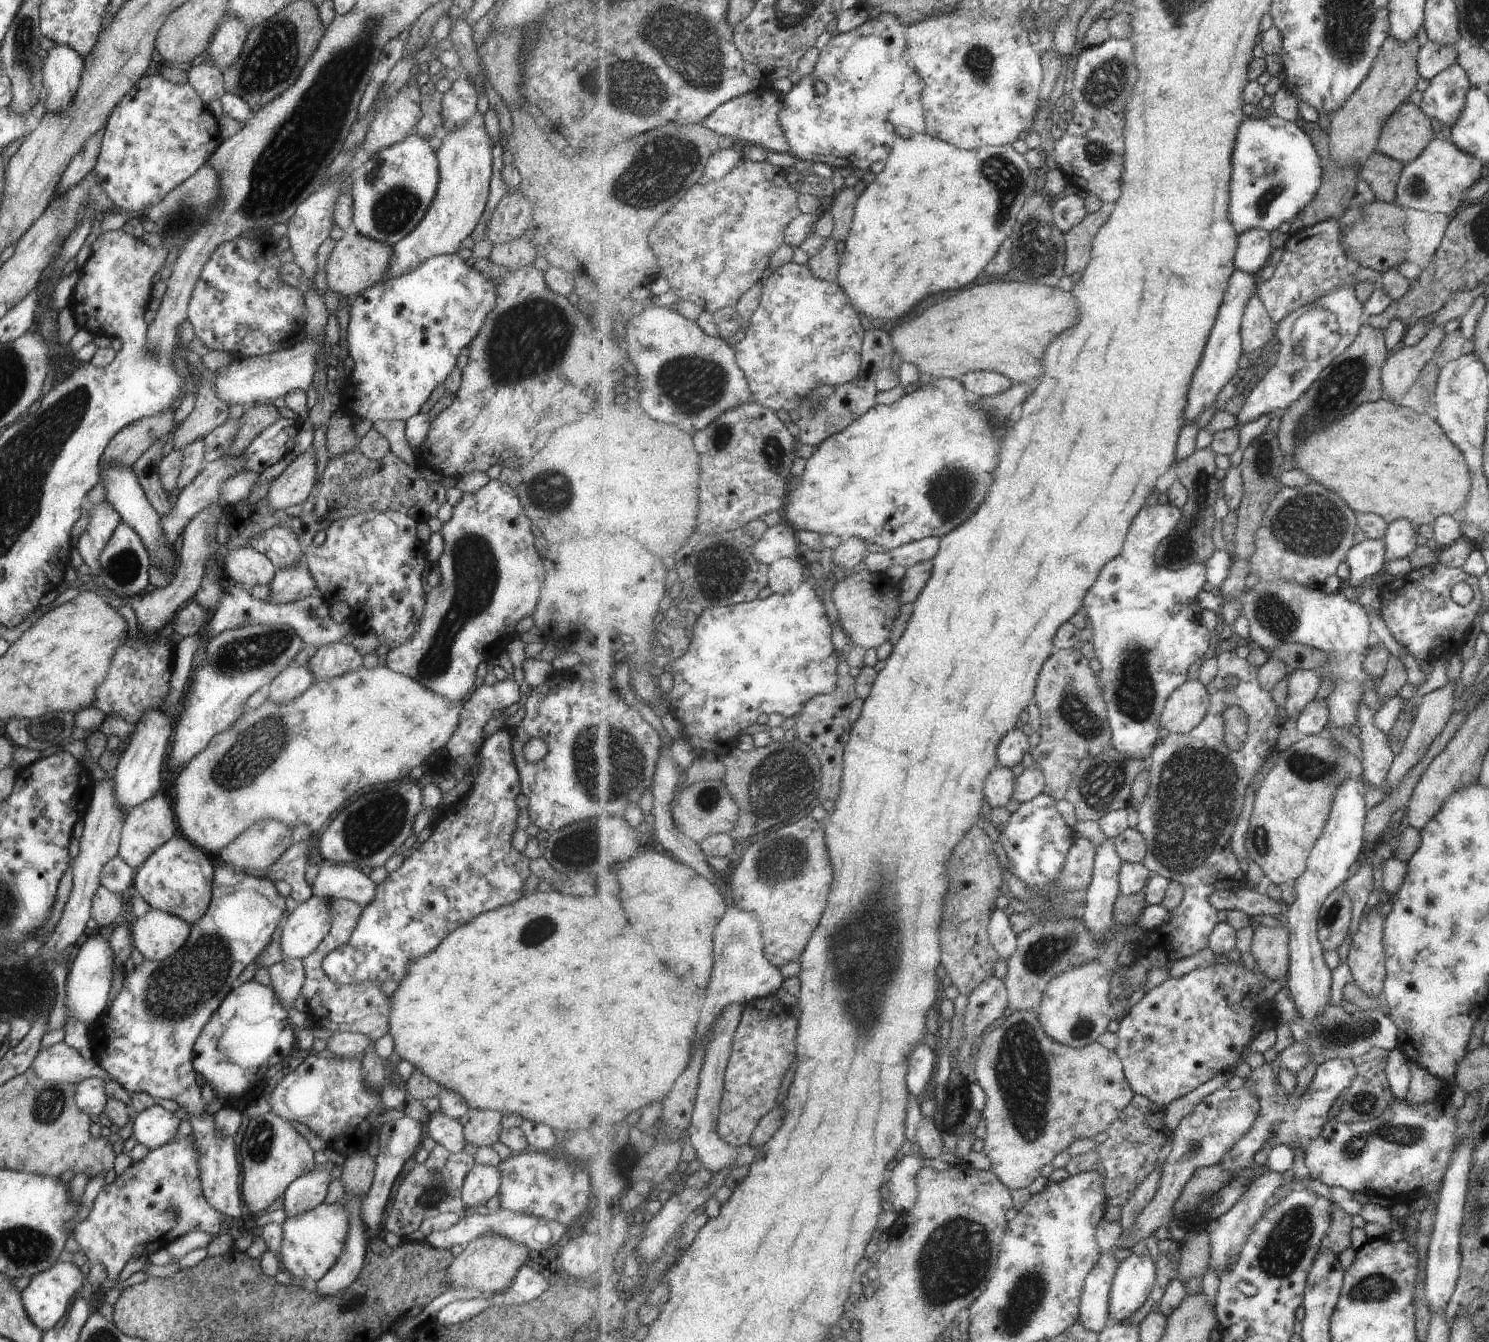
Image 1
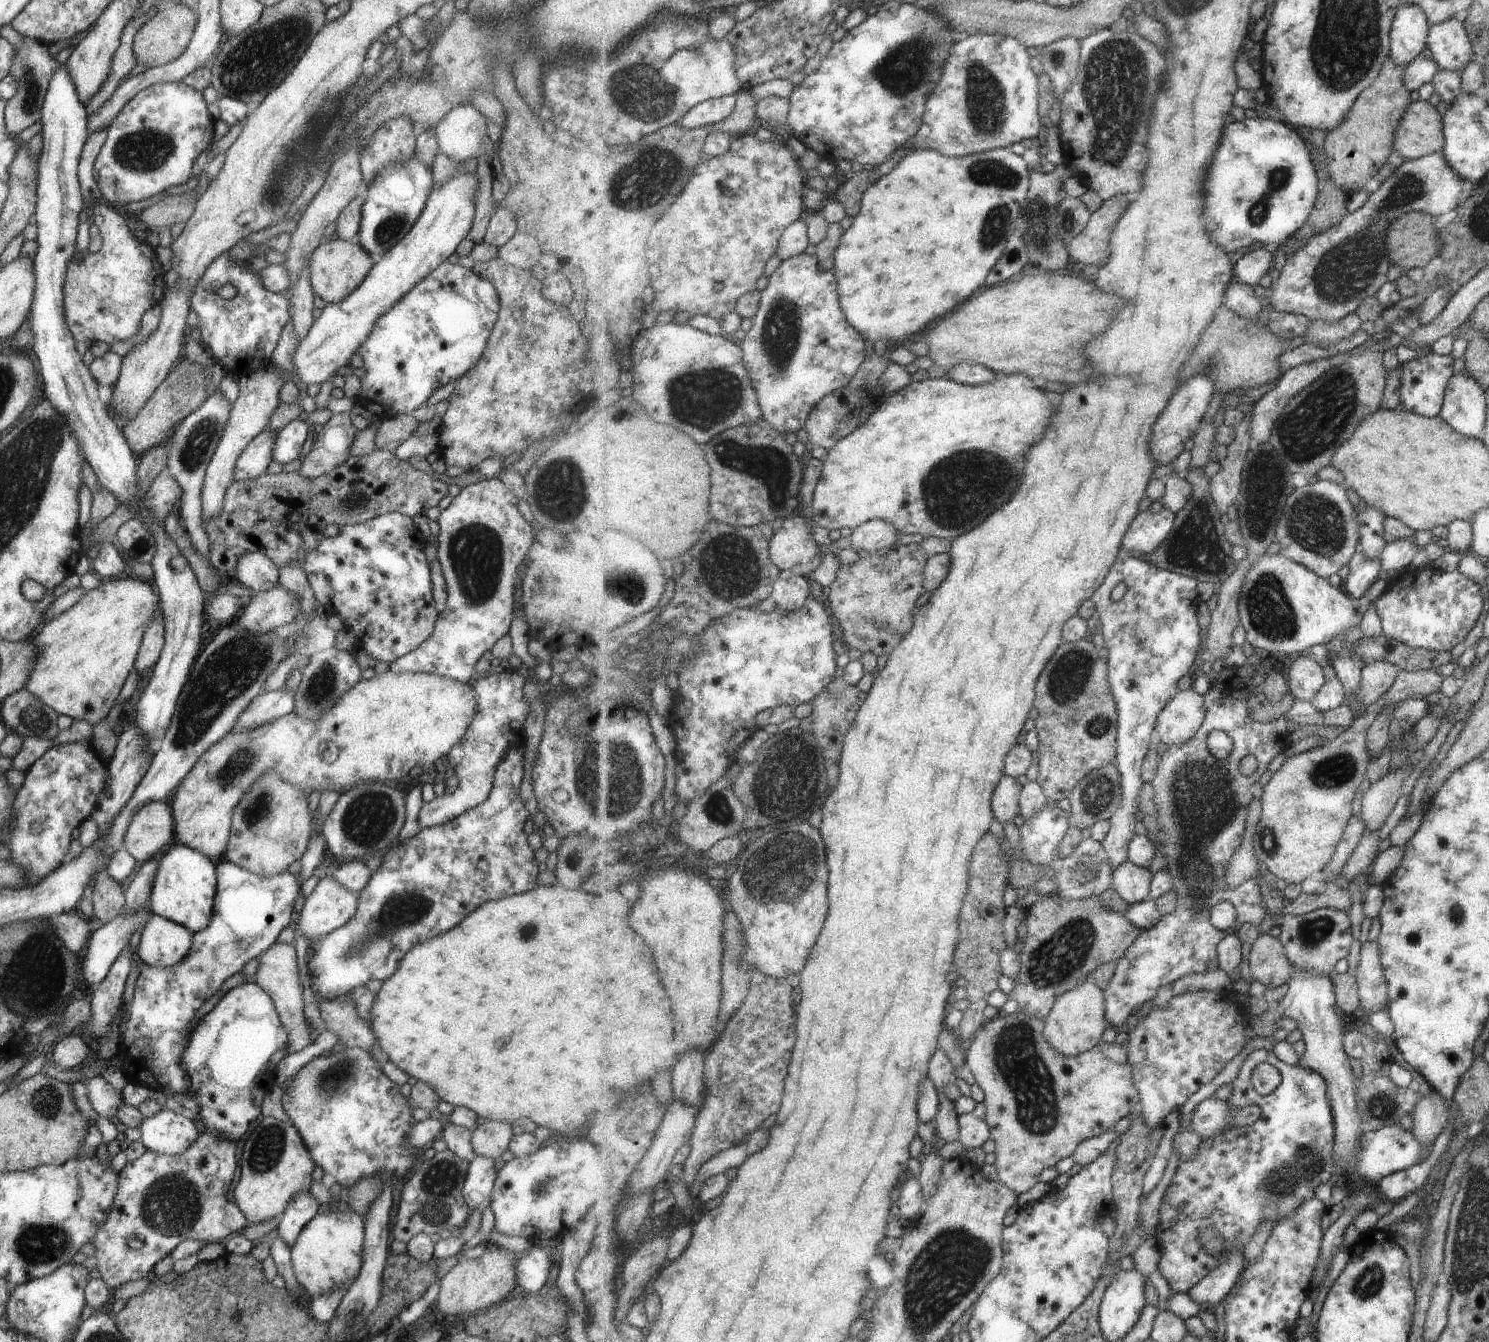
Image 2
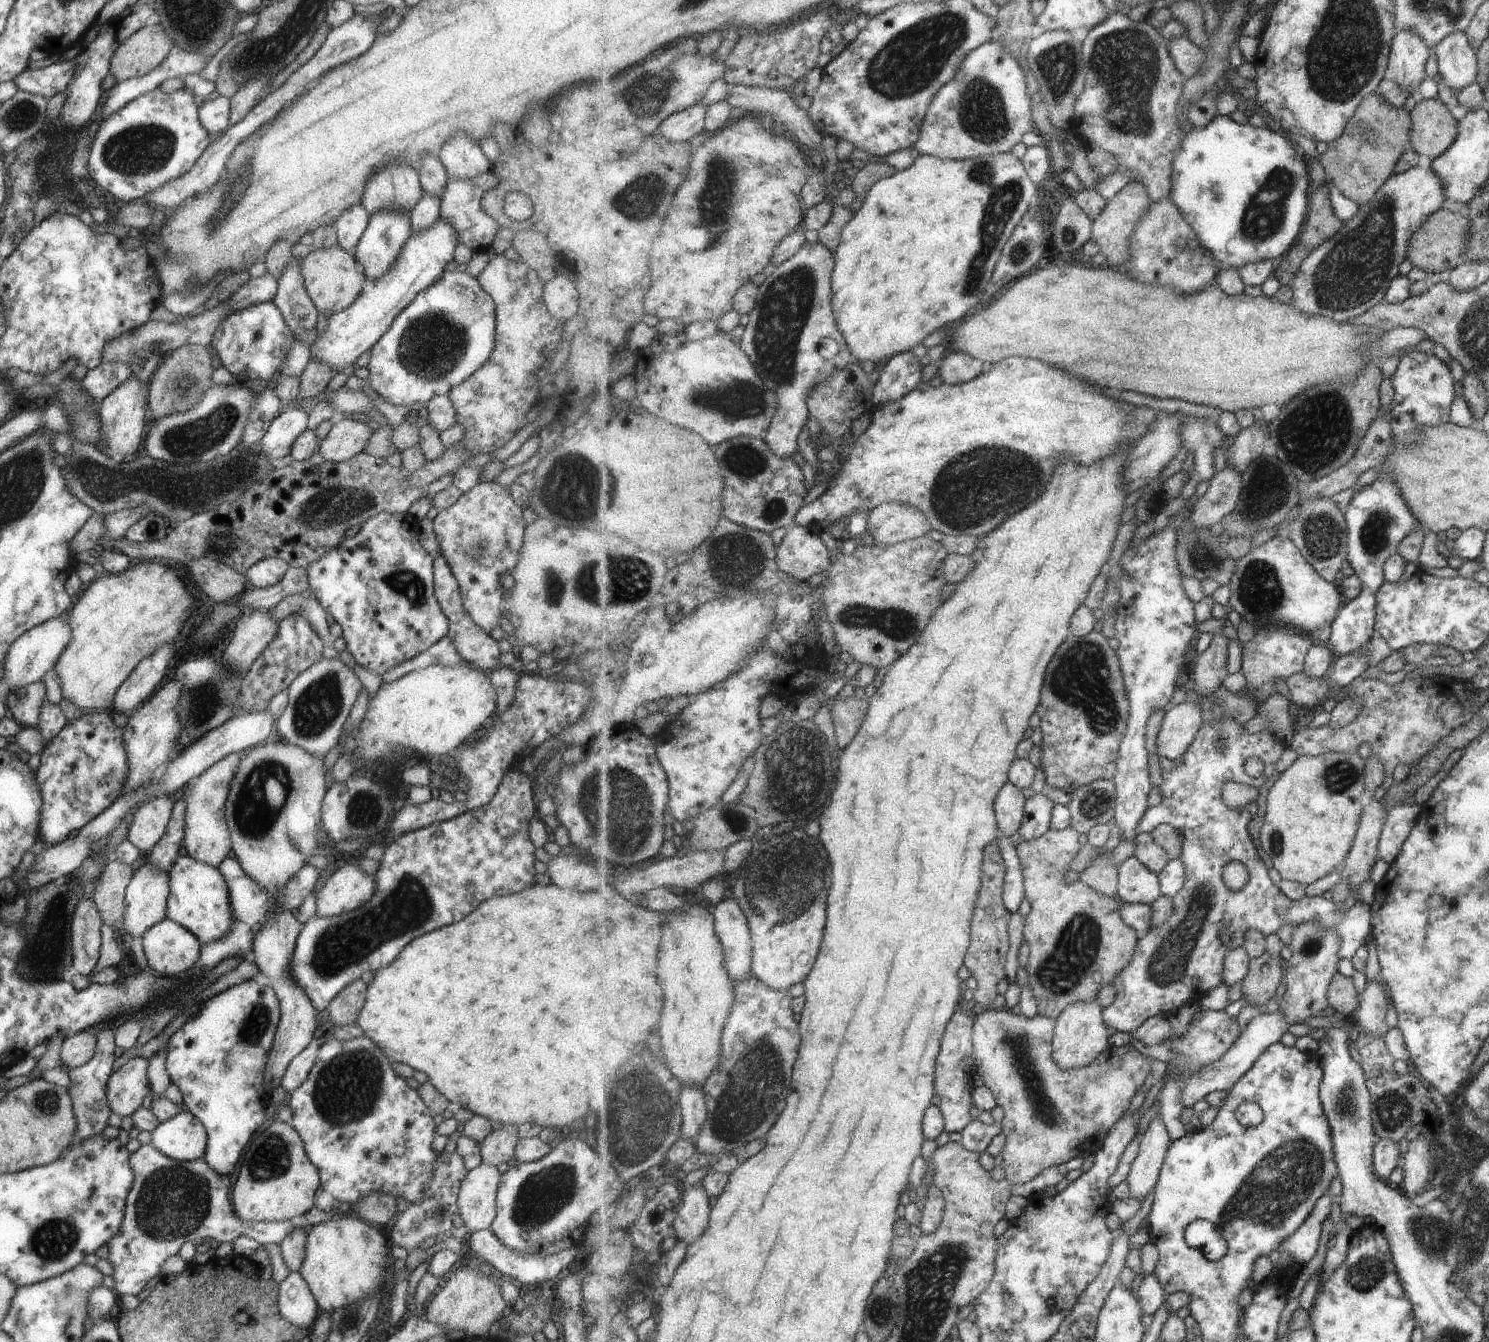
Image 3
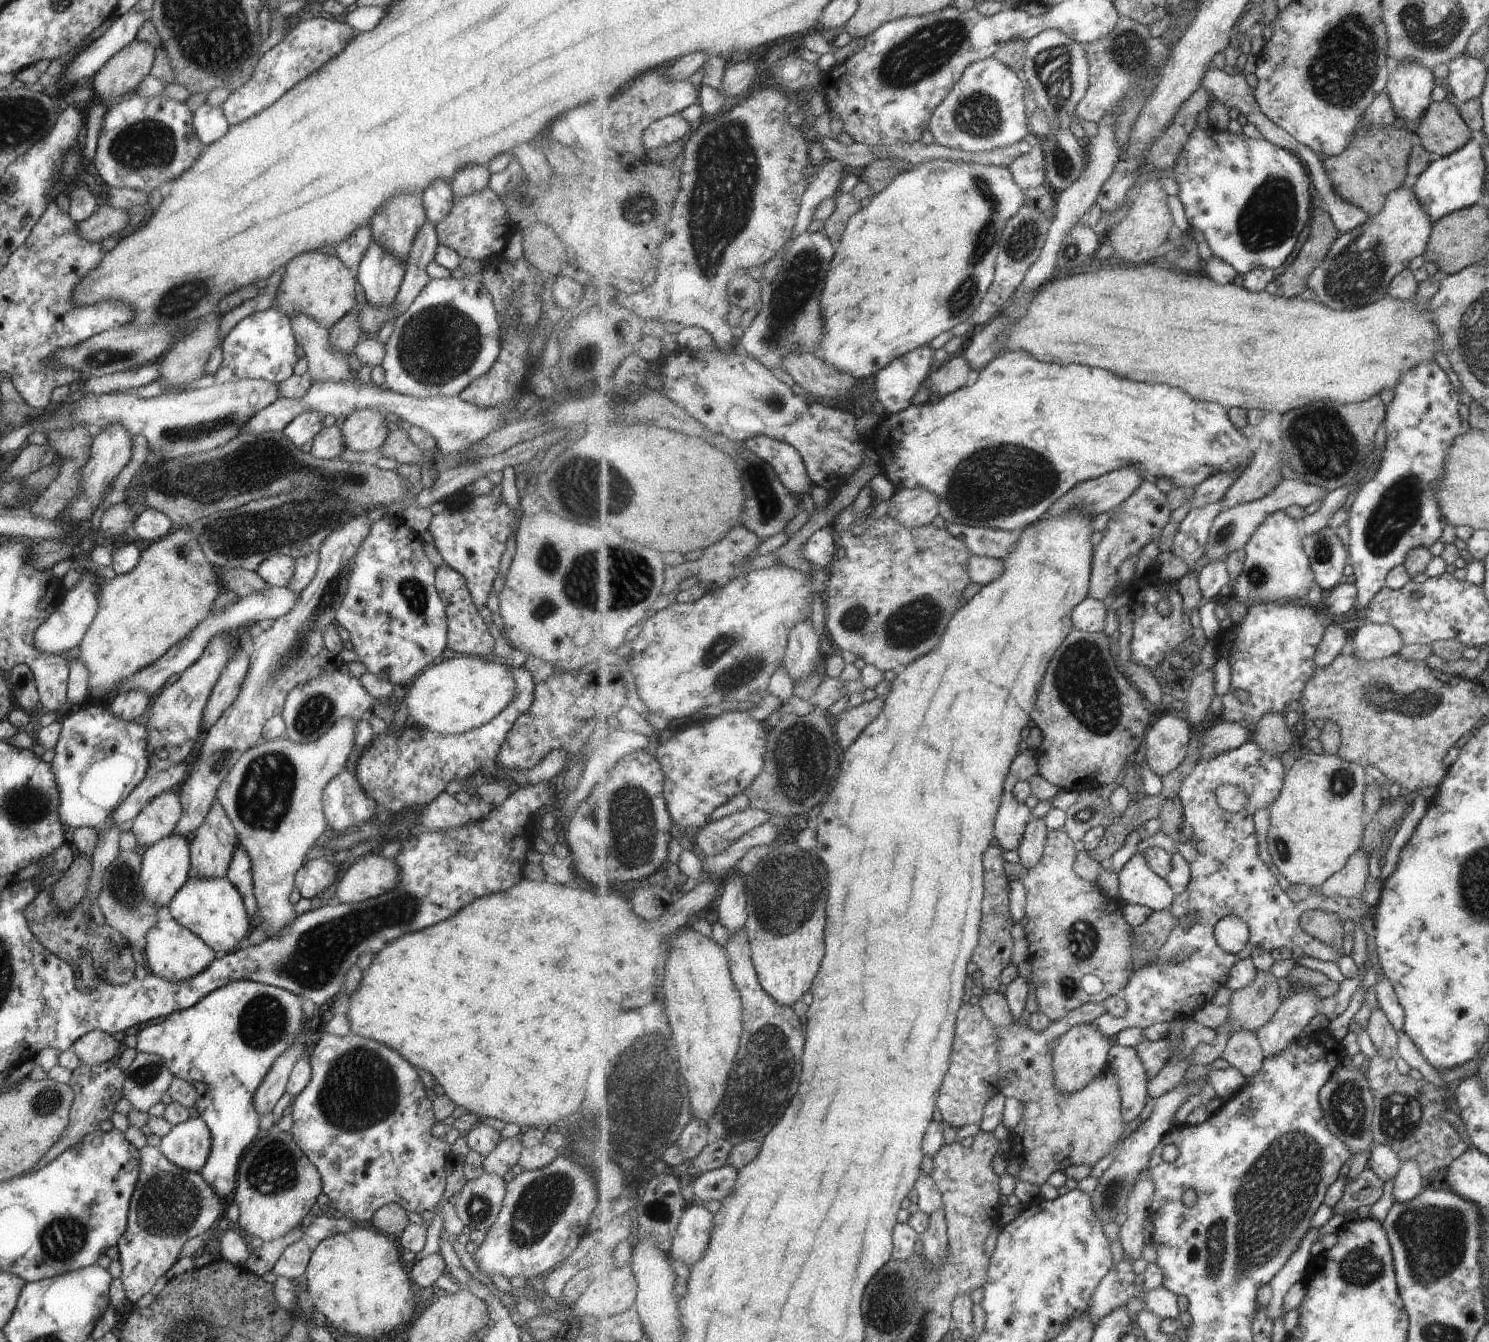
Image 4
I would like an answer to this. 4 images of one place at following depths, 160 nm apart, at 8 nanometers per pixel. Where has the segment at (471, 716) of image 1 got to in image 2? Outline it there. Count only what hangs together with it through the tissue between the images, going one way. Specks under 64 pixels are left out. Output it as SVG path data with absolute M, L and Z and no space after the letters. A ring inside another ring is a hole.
M496 669L473 684L477 699L475 714L461 740L446 754L458 777L458 784L449 796L433 797L422 804L417 814L417 826L420 829L447 822L487 798L494 779L494 770L503 753L511 746L523 743L523 722L529 712L529 705L523 698L524 681L523 672Z

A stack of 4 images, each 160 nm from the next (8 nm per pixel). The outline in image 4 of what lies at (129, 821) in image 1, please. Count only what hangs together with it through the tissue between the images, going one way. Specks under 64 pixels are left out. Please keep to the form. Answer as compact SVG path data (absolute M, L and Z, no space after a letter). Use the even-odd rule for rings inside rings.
M167 789L150 798L132 818L131 830L137 844L151 846L172 832L181 816L178 794Z

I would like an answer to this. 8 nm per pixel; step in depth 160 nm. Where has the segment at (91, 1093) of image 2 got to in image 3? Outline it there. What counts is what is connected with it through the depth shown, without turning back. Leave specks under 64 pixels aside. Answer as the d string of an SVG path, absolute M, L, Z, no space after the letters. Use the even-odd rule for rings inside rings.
M134 1057L112 1072L105 1085L105 1094L113 1112L132 1115L141 1107L141 1099L149 1090L145 1070L149 1058Z

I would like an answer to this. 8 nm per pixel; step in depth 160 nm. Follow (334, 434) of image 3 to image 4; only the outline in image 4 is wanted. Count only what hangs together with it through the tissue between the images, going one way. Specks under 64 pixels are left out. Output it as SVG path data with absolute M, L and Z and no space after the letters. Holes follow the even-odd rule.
M370 408L353 409L340 425L344 448L367 452L378 449L387 433L387 417Z

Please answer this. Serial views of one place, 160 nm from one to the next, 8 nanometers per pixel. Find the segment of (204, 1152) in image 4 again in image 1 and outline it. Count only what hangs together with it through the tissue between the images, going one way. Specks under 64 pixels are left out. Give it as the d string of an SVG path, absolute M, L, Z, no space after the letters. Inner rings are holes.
M158 1105L137 1113L131 1136L147 1149L156 1149L173 1138L180 1120Z

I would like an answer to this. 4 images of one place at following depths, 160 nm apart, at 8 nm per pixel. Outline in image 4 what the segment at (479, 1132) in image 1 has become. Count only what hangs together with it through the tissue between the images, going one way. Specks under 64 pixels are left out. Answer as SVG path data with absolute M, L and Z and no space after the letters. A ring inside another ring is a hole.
M519 1136L501 1138L497 1146L484 1157L482 1164L484 1172L502 1177L511 1166L518 1162L522 1147Z

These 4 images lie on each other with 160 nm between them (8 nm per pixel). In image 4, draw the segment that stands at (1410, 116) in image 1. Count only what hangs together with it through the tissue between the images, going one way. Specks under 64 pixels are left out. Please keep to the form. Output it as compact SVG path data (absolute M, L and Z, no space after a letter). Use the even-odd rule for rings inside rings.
M1444 100L1428 106L1413 133L1420 138L1420 145L1427 152L1440 157L1463 148L1472 137L1456 107Z

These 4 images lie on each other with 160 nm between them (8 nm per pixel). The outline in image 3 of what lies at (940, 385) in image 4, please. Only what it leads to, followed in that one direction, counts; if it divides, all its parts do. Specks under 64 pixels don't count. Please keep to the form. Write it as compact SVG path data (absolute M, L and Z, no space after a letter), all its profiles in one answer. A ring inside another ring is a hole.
M950 351L939 363L939 377L943 383L960 385L985 373L988 364L963 351Z

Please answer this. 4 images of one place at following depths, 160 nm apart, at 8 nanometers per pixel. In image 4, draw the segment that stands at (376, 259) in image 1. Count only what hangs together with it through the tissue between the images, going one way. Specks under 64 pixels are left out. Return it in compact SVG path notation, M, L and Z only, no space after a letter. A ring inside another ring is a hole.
M309 251L284 264L273 307L287 318L305 315L328 329L355 304L355 280L349 269L336 256Z

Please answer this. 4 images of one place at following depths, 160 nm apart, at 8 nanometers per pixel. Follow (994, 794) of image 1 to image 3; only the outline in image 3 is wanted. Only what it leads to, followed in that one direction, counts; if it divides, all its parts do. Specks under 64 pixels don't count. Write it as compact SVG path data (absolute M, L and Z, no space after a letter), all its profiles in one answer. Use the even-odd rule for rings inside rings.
M1011 782L1001 789L995 806L1001 833L1009 837L1013 836L1015 832L1020 832L1025 818L1027 801L1021 789Z

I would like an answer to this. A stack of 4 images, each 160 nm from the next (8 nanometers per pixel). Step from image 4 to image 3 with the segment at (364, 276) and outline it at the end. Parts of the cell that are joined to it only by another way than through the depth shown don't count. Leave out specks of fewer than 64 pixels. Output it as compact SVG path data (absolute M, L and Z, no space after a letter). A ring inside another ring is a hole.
M377 211L369 216L369 222L354 246L352 254L359 268L367 279L372 282L379 278L399 256L401 249L410 237L409 213L402 211Z

